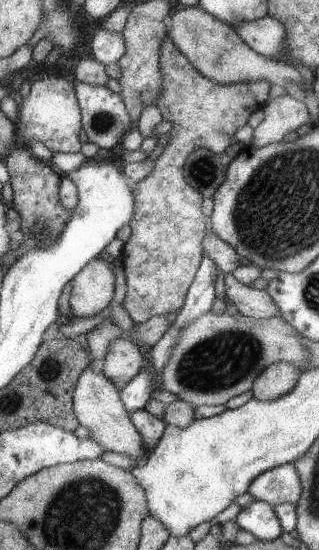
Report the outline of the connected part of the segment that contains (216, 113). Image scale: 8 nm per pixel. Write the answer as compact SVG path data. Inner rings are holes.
M170 37L163 43L160 69L163 69L163 89L155 105L164 116L163 119L172 123L172 128L168 131L169 141L164 146L163 153L154 162L152 171L144 179L134 183L136 211L129 223L131 235L124 244L121 257L127 283L122 307L126 309L134 324L180 310L195 281L196 273L199 272L199 265L203 260L203 239L209 224L208 218L202 213L203 194L188 185L184 176L184 167L191 153L199 147L213 149L217 154L226 152L235 133L248 123L250 115L267 104L272 84L270 81L260 80L256 83L220 85L211 78L204 77Z

